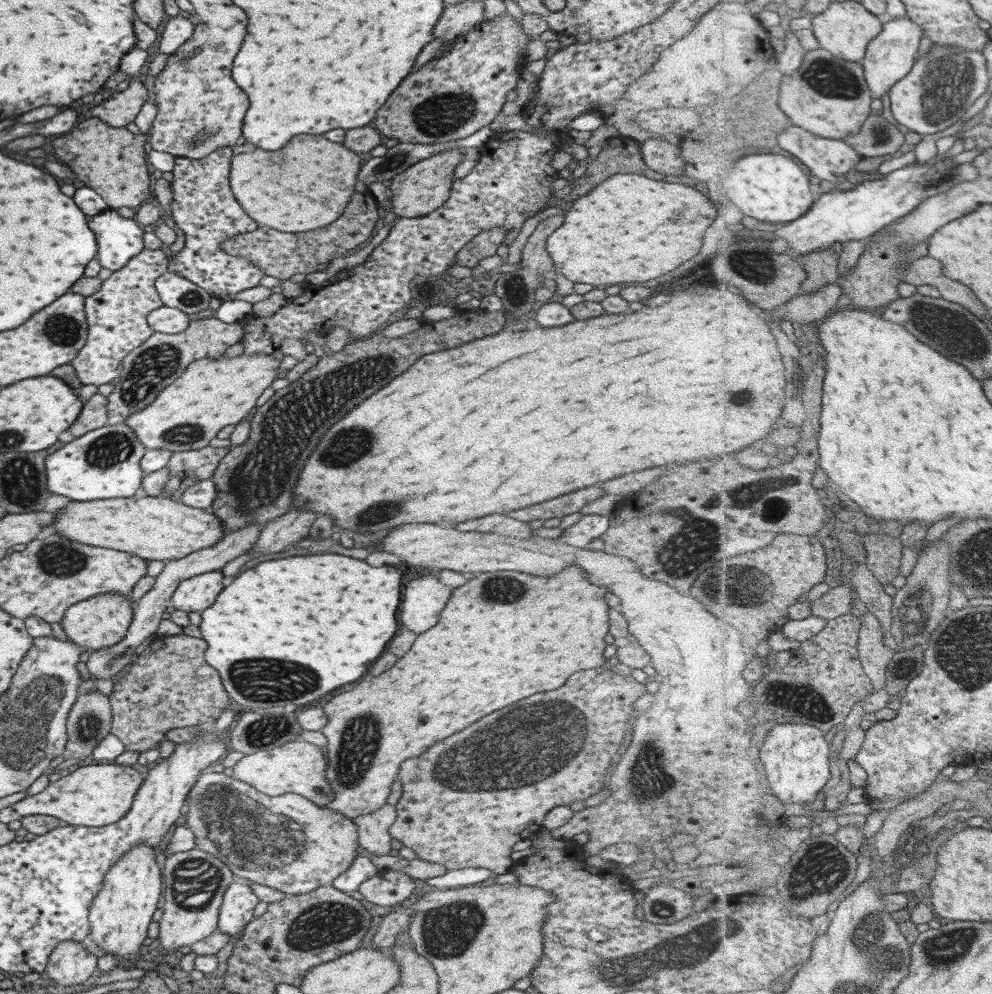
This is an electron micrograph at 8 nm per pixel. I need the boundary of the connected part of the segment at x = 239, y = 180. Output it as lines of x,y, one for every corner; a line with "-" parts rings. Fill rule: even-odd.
293,136
283,148
279,148
279,152
265,152
265,150
257,148
251,154
234,155
229,162
228,183
235,201
245,210
245,214
251,220
255,220
259,226
269,226
279,232
307,232
307,230
327,226
335,218
341,216
343,208
347,206
347,202
353,194
359,162
361,160
357,154
353,154
347,148
343,148
341,144
333,144
321,136
-
283,150
285,150
285,154
289,154
289,160
297,160
291,164
297,164
295,168
305,166
305,172
289,188
285,186
281,190
279,186
271,186
273,182
269,182
271,178
265,172
265,162
269,162
269,160
253,160
253,158
257,158
257,156
271,158
275,154
281,154

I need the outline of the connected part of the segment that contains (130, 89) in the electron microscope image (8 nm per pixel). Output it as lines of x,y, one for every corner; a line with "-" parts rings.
130,79
127,88
111,94
98,105
94,104
91,114
113,128
123,128
130,122
134,122
141,104
147,100
149,94
147,85

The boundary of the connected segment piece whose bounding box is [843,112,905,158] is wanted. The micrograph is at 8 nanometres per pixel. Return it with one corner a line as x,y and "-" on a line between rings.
873,112
859,133
849,135
843,140
853,146
863,158
883,156
897,152
905,144
905,133
887,122
881,113

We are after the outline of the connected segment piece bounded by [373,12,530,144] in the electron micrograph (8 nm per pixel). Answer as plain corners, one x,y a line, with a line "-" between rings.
505,12
499,17
494,17
491,21
481,21
476,25
473,30
463,35
459,35
451,40
451,46
441,54
441,56
433,57
429,59
423,66
415,72
409,73
400,83
393,92
391,96
387,96
387,100
381,105
381,108
377,110
375,114
375,120
373,120
373,126
377,129
383,136
383,139
396,138
399,143
421,143
421,144
433,144
433,143
443,143
449,142
451,140
462,139
473,134
479,128
487,126
493,118
500,112
501,106
505,100
505,95
509,90
513,90
515,82
518,80
519,72
526,66
523,60
523,50
525,50
525,44
530,41
530,38
523,33
523,29
513,17
507,15

